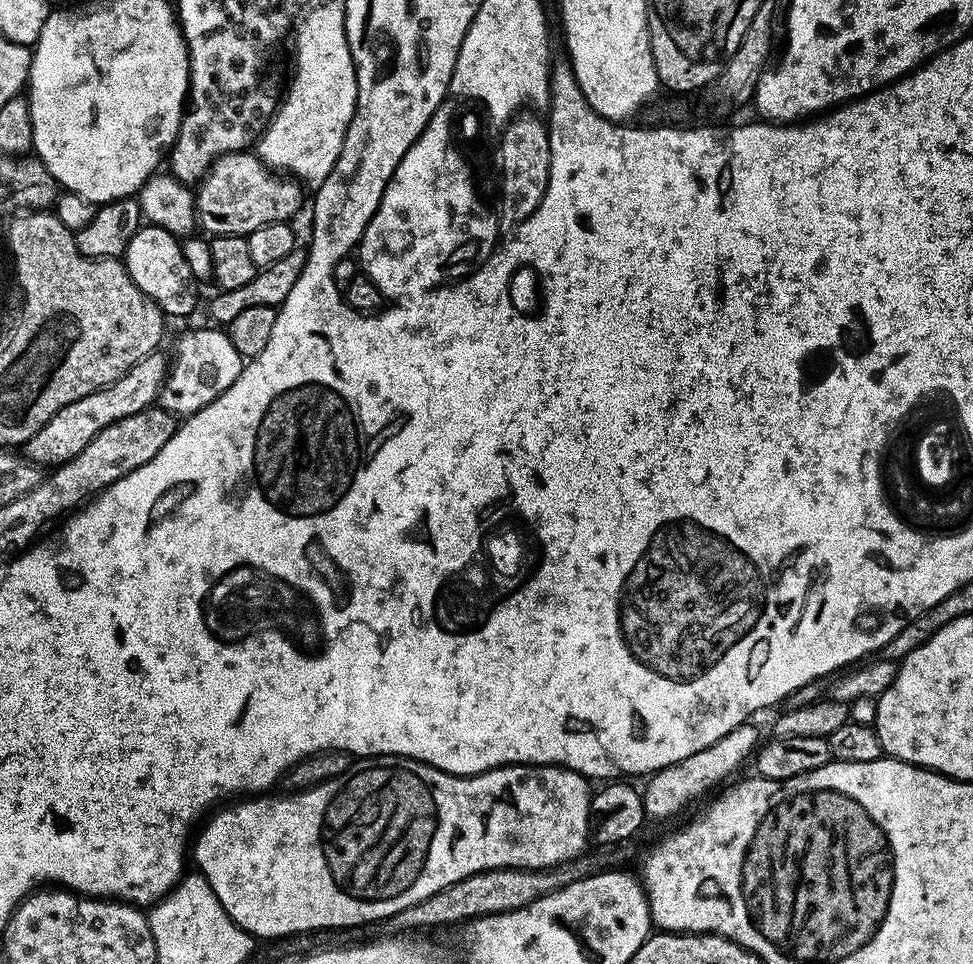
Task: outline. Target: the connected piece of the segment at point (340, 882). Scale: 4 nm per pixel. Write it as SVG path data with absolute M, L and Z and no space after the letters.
M373 756L357 759L352 767L335 780L317 784L314 788L305 788L295 794L283 795L272 804L271 795L256 794L251 798L237 799L240 800L237 804L232 804L221 812L213 811L207 817L208 825L201 832L199 829L195 833L194 843L190 848L191 859L196 859L196 864L200 867L197 868L199 875L210 882L226 914L230 914L232 921L242 930L261 941L276 940L279 936L296 936L299 932L316 932L319 928L356 928L359 924L371 926L438 894L443 888L467 876L496 868L552 869L578 859L590 848L589 781L578 773L559 766L509 764L502 768L492 768L489 772L480 772L477 776L451 776L448 772L424 764L421 760L410 760L406 756Z

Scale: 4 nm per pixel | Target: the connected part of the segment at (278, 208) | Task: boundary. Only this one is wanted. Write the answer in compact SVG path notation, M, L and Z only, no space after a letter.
M251 151L226 154L214 161L195 189L196 222L212 236L248 237L263 224L291 221L304 200L303 191L295 179L273 174Z

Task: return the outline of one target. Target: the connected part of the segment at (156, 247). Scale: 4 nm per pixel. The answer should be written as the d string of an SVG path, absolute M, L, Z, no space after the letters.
M153 224L141 226L134 238L130 238L130 246L122 257L122 263L132 275L134 283L142 290L142 294L159 302L160 311L165 317L187 314L194 281L190 274L190 265L186 263L183 243L177 236Z

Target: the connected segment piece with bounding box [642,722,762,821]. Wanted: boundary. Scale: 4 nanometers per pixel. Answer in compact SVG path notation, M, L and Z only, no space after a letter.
M745 722L734 726L730 734L718 738L706 750L698 750L698 754L690 754L690 758L682 758L682 762L671 764L668 768L661 768L658 772L653 772L647 777L643 785L642 795L644 797L644 814L649 821L668 820L671 816L676 816L691 800L702 795L703 792L718 785L726 779L731 772L736 771L744 764L744 759L751 757L757 751L762 737L755 728L755 723Z

